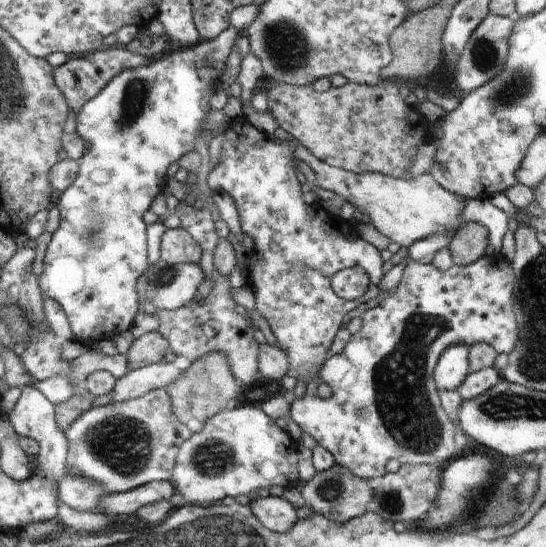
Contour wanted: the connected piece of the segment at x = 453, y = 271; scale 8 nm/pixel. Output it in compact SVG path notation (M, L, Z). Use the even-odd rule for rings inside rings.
M499 251L497 254L486 254L479 260L466 265L451 265L447 270L439 270L433 263L423 264L417 261L404 262L405 269L403 270L402 280L399 285L393 290L391 294L386 296L381 303L376 303L370 308L362 309L357 315L363 321L363 326L359 332L352 334L349 342L346 344L344 350L336 354L331 354L327 357L321 368L318 370L316 379L311 381L306 386L306 391L297 397L290 404L290 416L293 422L299 425L303 432L307 432L309 436L313 436L317 440L317 444L323 446L325 450L329 450L334 455L335 464L347 467L353 474L362 479L377 478L383 475L385 471L385 464L396 458L400 464L409 463L410 465L436 465L439 466L445 460L451 460L455 456L455 434L457 434L457 426L451 422L451 418L442 406L438 390L434 381L434 370L438 366L438 361L449 346L461 341L467 343L469 346L475 343L487 343L492 346L498 353L509 354L514 348L515 343L519 338L519 328L513 310L513 297L515 295L515 284L517 278L515 270L511 262ZM325 382L333 391L333 396L328 400L323 400L317 396L317 386Z

